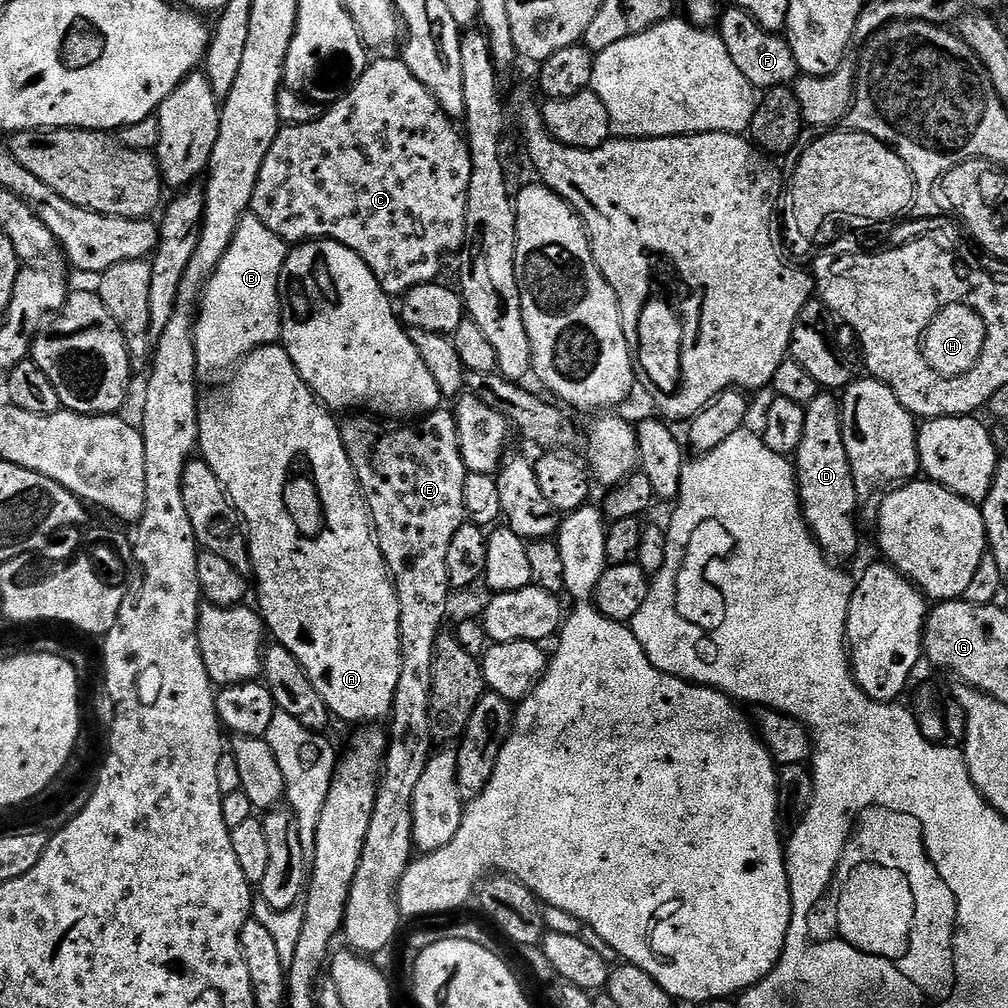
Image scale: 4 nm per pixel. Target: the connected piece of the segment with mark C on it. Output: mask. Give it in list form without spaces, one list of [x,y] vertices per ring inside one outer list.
[[[373,59],[368,67],[364,69],[362,78],[353,88],[343,93],[314,122],[306,126],[281,127],[279,134],[274,138],[274,146],[270,146],[270,154],[262,162],[262,170],[258,174],[258,182],[254,186],[254,198],[250,209],[251,215],[257,216],[266,226],[266,230],[274,230],[278,238],[282,238],[284,243],[295,246],[304,243],[306,240],[332,240],[336,244],[346,246],[370,266],[370,270],[378,278],[382,290],[393,298],[402,298],[414,286],[431,284],[437,279],[440,267],[444,264],[444,259],[451,252],[459,253],[464,246],[464,235],[466,234],[466,202],[468,201],[468,187],[470,186],[470,150],[465,133],[454,125],[453,117],[447,116],[442,110],[442,106],[410,74],[410,66],[404,64],[403,59],[396,60],[376,60]]]

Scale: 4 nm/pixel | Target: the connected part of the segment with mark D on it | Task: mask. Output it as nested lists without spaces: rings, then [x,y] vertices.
[[[822,390],[815,398],[806,405],[804,417],[806,418],[806,426],[802,426],[802,442],[798,446],[798,450],[794,453],[794,467],[796,470],[796,483],[800,490],[800,513],[804,515],[804,521],[808,524],[812,536],[818,542],[818,546],[823,550],[825,556],[833,562],[844,562],[840,560],[852,560],[856,556],[856,551],[860,548],[860,536],[856,533],[856,520],[852,515],[856,512],[856,500],[858,501],[858,493],[856,483],[852,477],[850,470],[850,458],[846,458],[846,442],[842,442],[842,422],[840,421],[840,400],[837,399],[831,391]]]

